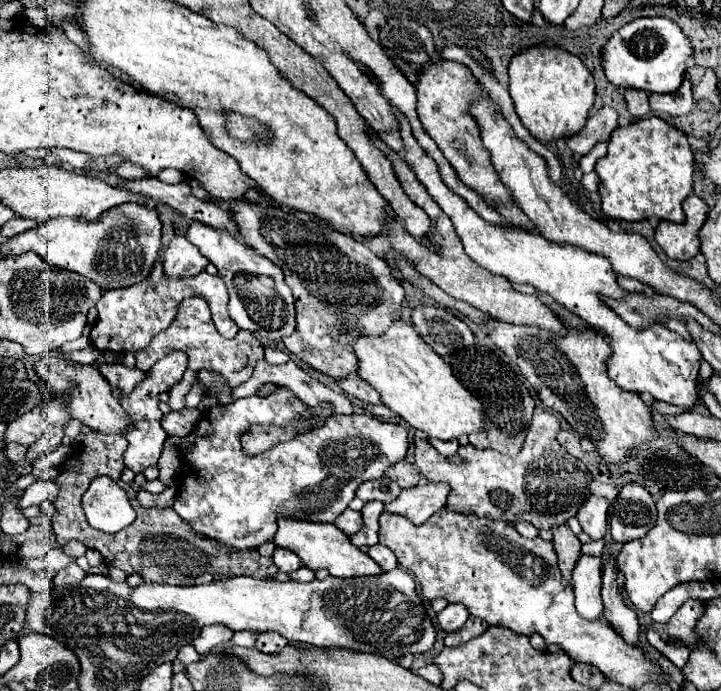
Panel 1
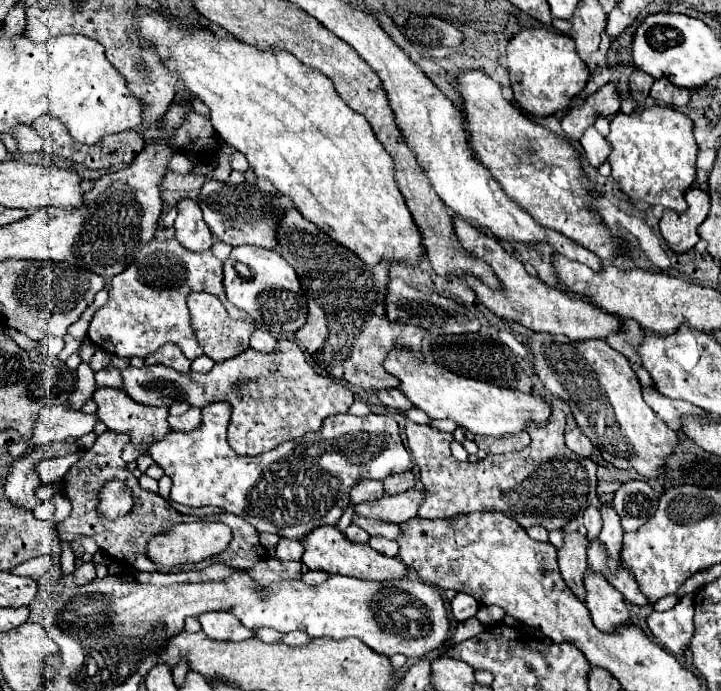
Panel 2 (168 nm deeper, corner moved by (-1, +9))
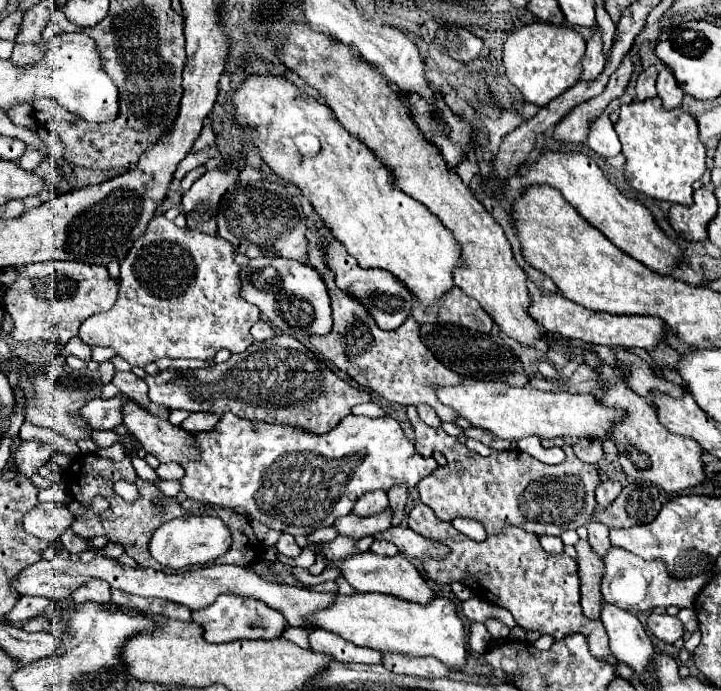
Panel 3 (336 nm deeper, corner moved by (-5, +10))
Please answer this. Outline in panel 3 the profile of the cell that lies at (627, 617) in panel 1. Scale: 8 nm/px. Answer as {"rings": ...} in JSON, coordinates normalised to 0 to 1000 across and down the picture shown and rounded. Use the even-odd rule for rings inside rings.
{"rings":[[[852,695],[835,698],[835,700],[827,706],[827,724],[829,724],[829,732],[835,732],[835,735],[849,732],[849,726],[852,726],[852,721],[860,715],[860,709],[863,709],[860,698],[852,698]]]}

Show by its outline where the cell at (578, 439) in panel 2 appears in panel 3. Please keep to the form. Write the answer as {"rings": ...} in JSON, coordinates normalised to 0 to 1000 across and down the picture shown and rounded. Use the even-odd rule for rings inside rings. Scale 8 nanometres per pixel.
{"rings":[[[802,634],[793,643],[793,651],[804,666],[816,671],[827,671],[835,663],[835,640],[827,634]]]}

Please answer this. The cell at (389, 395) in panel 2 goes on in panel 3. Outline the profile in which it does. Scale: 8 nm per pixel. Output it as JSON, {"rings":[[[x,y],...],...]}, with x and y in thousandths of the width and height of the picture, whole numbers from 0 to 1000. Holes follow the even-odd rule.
{"rings":[[[580,585],[577,593],[580,593],[583,608],[588,608],[594,616],[610,616],[610,614],[613,614],[613,608],[605,602],[605,596],[602,596],[599,588],[594,588],[594,585]]]}

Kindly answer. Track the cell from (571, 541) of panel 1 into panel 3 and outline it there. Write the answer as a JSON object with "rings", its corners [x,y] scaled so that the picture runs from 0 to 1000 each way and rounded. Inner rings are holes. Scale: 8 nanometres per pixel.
{"rings":[[[802,781],[796,790],[802,805],[802,834],[804,834],[804,860],[807,860],[807,883],[816,894],[832,894],[832,836],[838,828],[835,808],[821,796],[821,790],[813,781]]]}

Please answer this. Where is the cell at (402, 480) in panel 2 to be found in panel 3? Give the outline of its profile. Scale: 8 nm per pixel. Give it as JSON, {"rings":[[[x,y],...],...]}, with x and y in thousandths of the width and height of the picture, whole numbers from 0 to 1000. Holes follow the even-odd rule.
{"rings":[[[552,700],[552,703],[544,703],[538,709],[538,724],[541,724],[541,732],[546,738],[549,753],[544,753],[544,758],[555,758],[560,753],[560,732],[563,732],[563,724],[566,724],[566,703],[563,700]]]}

